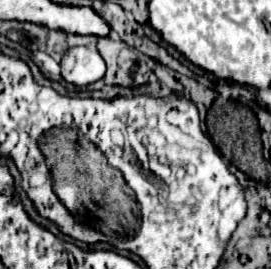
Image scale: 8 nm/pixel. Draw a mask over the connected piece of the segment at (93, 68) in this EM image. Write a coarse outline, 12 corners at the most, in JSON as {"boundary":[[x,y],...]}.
{"boundary":[[75,46],[63,54],[61,76],[87,86],[105,76],[97,48]]}

